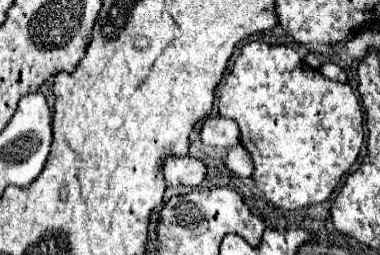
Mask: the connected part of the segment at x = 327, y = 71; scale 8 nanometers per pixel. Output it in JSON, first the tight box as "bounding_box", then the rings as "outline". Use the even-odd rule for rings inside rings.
{"bounding_box":[319,62,347,84],"outline":[[[325,62],[325,64],[319,68],[319,72],[321,72],[325,78],[329,78],[329,80],[335,80],[335,82],[341,82],[341,84],[347,82],[347,76],[345,76],[345,72],[341,70],[341,66],[337,66],[337,64],[333,64],[333,62]]]}

